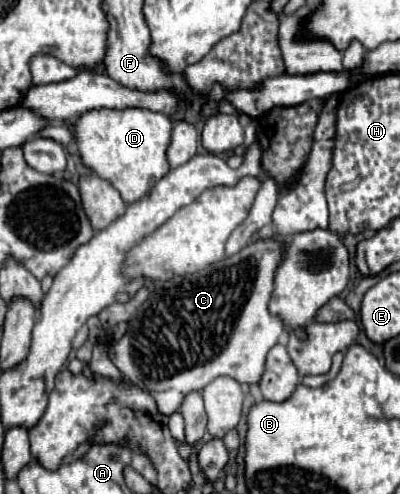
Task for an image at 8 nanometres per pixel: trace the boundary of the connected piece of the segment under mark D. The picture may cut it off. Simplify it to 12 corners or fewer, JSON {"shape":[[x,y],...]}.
{"shape":[[149,109],[73,123],[81,163],[133,203],[169,173],[173,123]]}

